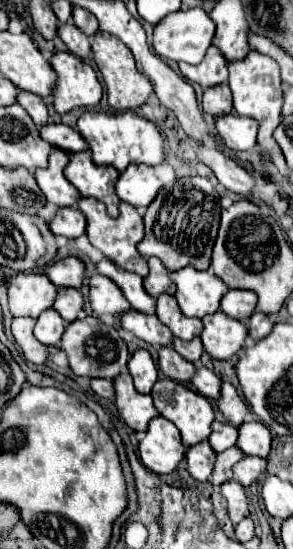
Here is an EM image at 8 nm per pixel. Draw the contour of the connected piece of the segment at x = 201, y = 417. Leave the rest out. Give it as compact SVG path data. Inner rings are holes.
M164 378L154 384L152 398L158 414L176 424L186 448L210 436L214 410L204 396L196 394L180 382Z

